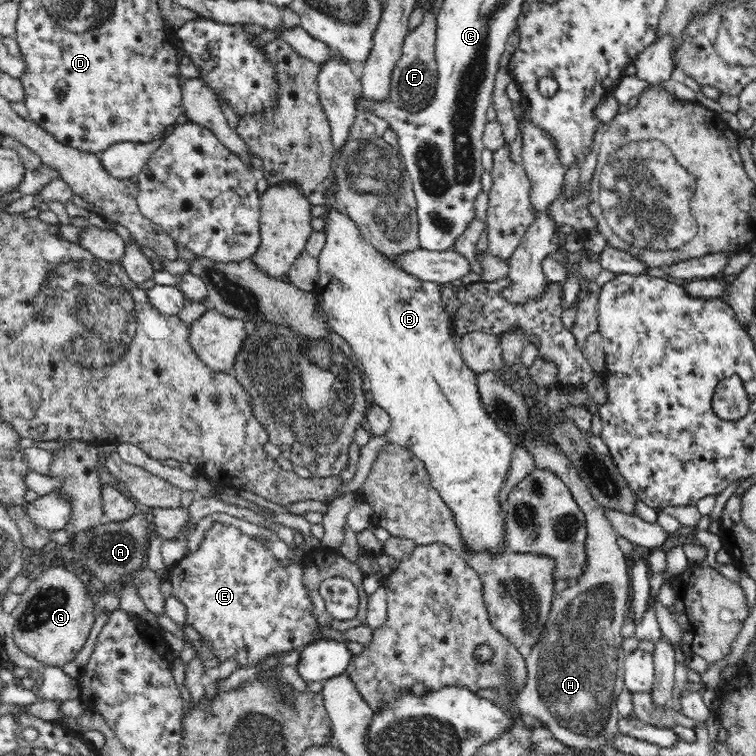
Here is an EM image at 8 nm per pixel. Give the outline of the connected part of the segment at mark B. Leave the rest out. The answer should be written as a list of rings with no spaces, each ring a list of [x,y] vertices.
[[[326,61],[320,65],[323,67],[317,78],[317,89],[331,127],[334,160],[332,160],[332,172],[328,176],[330,177],[328,190],[324,194],[325,211],[320,216],[324,221],[323,233],[326,235],[326,242],[317,258],[319,266],[317,291],[330,327],[348,342],[352,353],[362,365],[371,405],[383,408],[391,418],[388,432],[382,436],[371,436],[365,447],[360,449],[357,471],[353,479],[342,484],[335,495],[326,498],[323,503],[327,507],[329,502],[338,496],[357,493],[377,460],[380,448],[384,444],[399,444],[411,450],[424,464],[431,485],[452,510],[454,523],[460,531],[466,553],[470,555],[486,553],[490,557],[503,555],[509,552],[508,544],[505,544],[507,507],[505,503],[500,503],[498,496],[511,469],[511,456],[516,440],[500,430],[499,425],[482,405],[478,374],[464,363],[459,340],[454,333],[456,330],[454,318],[442,302],[442,289],[446,288],[445,284],[420,280],[387,259],[367,241],[367,238],[364,238],[356,222],[335,205],[335,192],[338,188],[335,181],[337,156],[350,140],[350,129],[356,120],[355,100],[360,97],[360,79],[342,61]]]

